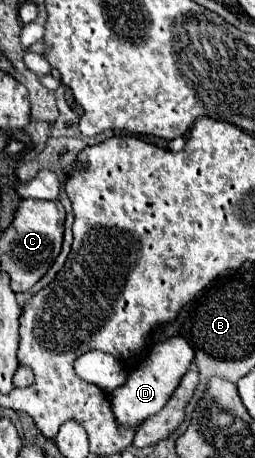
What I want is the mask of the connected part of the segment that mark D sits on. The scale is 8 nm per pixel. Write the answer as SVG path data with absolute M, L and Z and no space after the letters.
M171 336L155 344L147 360L141 362L141 366L129 374L127 382L115 388L111 394L111 408L113 408L115 420L119 422L119 426L135 430L143 420L157 414L171 398L173 390L177 388L179 380L183 378L191 362L193 362L193 350L185 336Z

